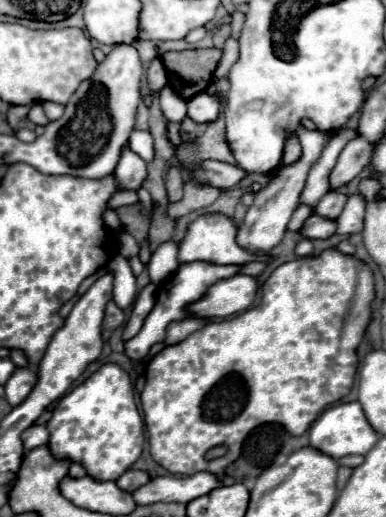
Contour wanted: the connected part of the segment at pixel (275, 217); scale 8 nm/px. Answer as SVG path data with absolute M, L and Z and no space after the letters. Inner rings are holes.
M298 125L296 137L300 139L302 149L304 149L304 151L302 151L302 157L300 157L298 163L294 163L294 165L282 167L280 173L278 173L260 193L256 193L252 207L248 209L244 221L238 225L236 243L238 243L242 249L250 251L250 253L258 253L258 251L264 251L264 253L266 253L266 251L274 249L274 247L282 241L282 237L284 237L284 233L286 233L286 225L288 225L288 221L290 221L294 209L300 205L300 203L298 203L298 197L300 197L300 189L304 187L304 177L306 177L308 169L316 163L316 157L320 157L324 145L328 143L328 139L330 139L332 135L330 135L330 133L324 133L324 131L318 131L318 129L316 129L316 131L310 131L310 129L304 129L302 125Z

